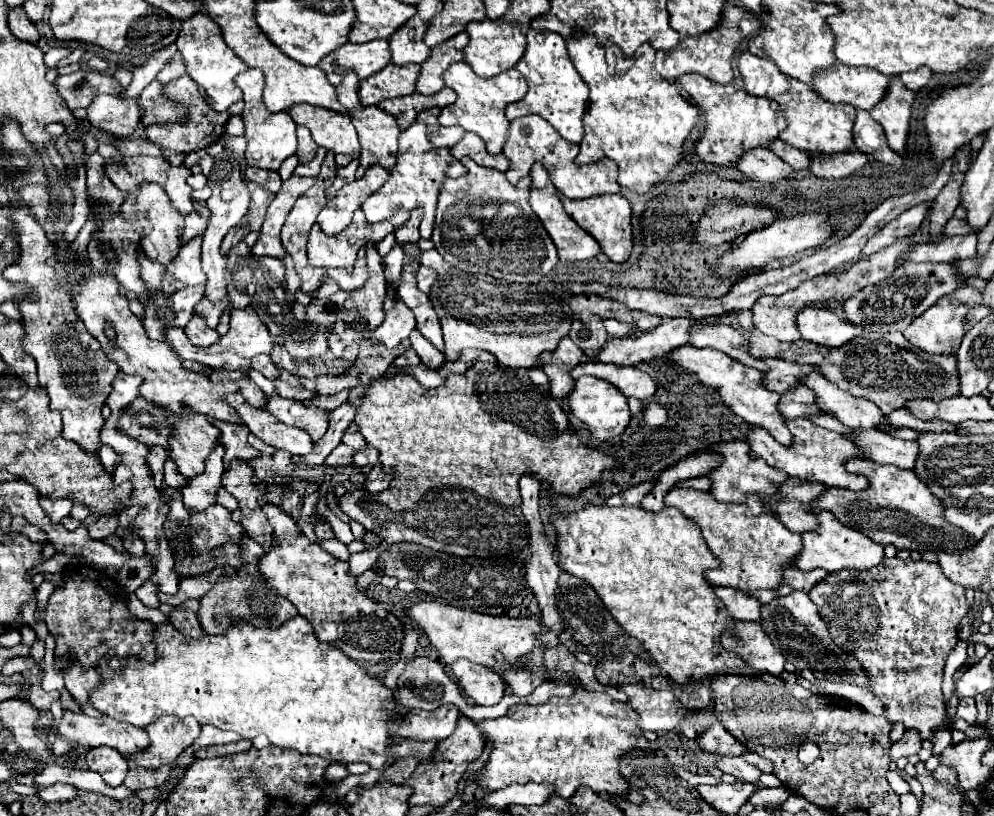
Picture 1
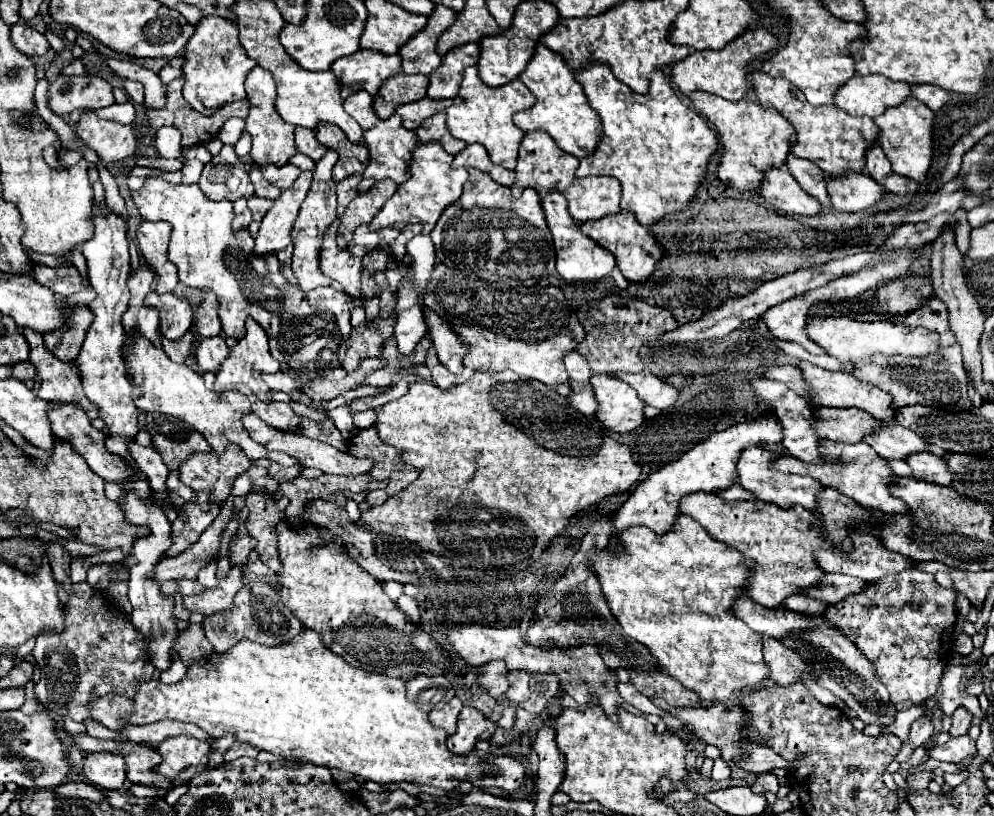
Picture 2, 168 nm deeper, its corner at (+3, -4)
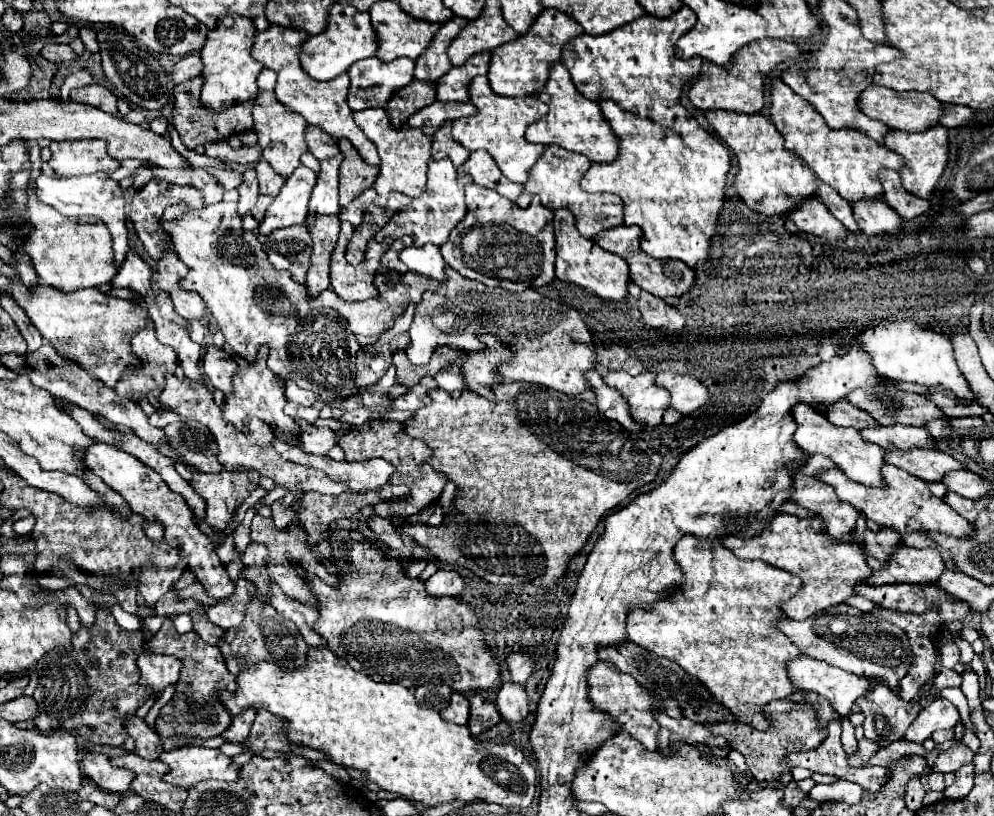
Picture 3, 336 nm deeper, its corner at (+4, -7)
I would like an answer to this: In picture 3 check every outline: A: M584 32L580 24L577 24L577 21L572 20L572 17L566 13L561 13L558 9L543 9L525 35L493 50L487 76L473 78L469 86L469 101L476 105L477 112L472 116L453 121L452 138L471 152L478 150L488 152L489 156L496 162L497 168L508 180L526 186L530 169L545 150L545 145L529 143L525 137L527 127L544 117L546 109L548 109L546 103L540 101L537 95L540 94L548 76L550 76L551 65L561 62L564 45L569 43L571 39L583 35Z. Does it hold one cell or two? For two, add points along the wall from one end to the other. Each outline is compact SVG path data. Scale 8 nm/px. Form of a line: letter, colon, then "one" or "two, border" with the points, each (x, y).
A: two, border (487, 76), (488, 84), (502, 96), (536, 96)

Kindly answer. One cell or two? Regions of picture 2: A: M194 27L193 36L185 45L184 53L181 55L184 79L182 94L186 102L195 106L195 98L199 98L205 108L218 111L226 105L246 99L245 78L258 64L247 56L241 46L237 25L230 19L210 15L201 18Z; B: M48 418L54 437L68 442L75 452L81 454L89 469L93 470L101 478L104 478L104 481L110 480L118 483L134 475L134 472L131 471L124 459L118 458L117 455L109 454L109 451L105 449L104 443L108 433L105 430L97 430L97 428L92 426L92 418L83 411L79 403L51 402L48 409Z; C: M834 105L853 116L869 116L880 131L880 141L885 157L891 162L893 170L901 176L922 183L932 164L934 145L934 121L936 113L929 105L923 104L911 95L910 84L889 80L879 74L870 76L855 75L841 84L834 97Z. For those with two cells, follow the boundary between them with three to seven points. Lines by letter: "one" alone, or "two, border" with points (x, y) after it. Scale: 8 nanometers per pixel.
A: one
B: one
C: two, border (910, 95), (899, 104), (889, 106), (874, 119)

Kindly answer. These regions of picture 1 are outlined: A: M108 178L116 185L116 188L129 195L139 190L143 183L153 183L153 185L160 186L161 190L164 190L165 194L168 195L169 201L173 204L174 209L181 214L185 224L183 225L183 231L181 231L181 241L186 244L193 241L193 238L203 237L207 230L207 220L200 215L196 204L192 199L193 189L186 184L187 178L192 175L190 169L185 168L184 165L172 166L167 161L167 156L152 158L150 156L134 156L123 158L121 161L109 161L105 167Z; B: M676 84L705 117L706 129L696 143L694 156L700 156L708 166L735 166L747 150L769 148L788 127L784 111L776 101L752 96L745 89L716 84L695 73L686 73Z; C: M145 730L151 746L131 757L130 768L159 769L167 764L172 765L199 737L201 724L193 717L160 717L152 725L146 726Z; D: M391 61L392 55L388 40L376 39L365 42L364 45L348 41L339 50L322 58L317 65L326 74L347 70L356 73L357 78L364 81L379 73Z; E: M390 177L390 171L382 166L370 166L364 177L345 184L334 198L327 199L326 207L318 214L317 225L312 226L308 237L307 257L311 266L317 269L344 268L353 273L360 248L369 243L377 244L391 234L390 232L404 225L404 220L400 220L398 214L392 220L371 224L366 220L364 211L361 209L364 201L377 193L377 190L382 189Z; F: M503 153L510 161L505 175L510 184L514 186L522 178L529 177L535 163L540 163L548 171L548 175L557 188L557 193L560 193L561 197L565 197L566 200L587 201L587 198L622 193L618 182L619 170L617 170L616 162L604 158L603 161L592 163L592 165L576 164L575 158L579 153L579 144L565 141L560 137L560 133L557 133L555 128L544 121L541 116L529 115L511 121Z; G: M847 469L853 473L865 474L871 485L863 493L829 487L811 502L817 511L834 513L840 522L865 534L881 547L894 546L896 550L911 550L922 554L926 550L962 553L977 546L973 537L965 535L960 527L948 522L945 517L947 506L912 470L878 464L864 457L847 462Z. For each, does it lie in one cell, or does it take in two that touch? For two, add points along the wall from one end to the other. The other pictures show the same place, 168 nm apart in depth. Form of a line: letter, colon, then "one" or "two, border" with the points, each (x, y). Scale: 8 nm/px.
A: one
B: one
C: one
D: one
E: two, border (360, 209), (352, 215), (350, 223), (334, 235), (325, 233), (318, 224)
F: one
G: one

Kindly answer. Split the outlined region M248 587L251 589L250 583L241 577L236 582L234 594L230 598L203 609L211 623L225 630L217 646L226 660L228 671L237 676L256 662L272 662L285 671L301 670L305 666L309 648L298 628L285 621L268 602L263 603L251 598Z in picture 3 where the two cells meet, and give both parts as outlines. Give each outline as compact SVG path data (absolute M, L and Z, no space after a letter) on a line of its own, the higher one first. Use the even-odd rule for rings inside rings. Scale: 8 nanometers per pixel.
M241 577L235 584L234 594L230 598L218 601L203 612L211 620L211 623L218 625L222 630L240 628L244 622L247 607L251 603L251 585Z
M251 598L240 628L225 630L217 646L226 660L228 671L234 676L256 662L272 662L285 671L301 670L309 653L308 645L305 644L296 625L285 621L268 602L263 603L256 598Z

